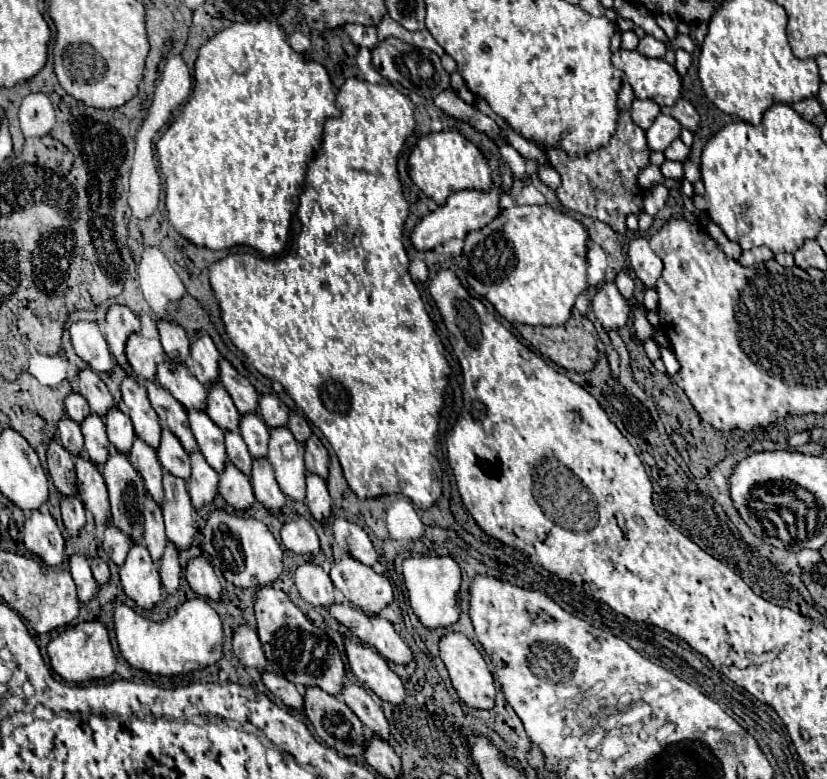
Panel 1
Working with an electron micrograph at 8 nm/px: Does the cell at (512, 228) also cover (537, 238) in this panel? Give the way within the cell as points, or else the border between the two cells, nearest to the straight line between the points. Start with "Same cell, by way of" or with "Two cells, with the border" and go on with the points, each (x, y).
Same cell, by way of (520, 232)

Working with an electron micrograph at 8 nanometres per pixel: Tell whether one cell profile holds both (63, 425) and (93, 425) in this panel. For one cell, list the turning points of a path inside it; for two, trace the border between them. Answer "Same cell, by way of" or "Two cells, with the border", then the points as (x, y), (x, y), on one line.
Two cells, with the border (80, 423), (80, 428), (84, 439), (85, 456)

